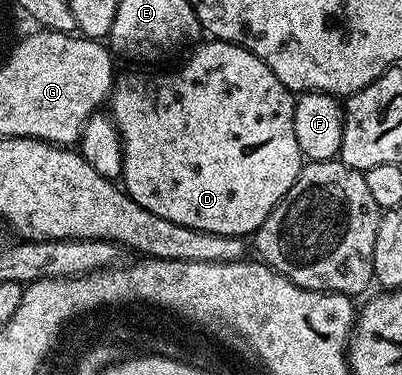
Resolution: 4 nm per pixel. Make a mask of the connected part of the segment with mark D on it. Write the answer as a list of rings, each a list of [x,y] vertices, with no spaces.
[[[209,38],[207,42],[193,46],[192,56],[173,75],[143,75],[140,71],[132,71],[121,79],[119,76],[113,82],[110,114],[120,131],[120,140],[124,146],[122,187],[142,209],[158,217],[166,217],[166,221],[174,221],[174,225],[186,225],[186,229],[198,229],[202,233],[252,237],[262,225],[262,221],[266,221],[266,217],[270,217],[270,213],[279,205],[282,197],[290,193],[290,185],[298,181],[300,170],[306,162],[303,153],[298,149],[298,137],[294,137],[296,99],[293,92],[288,91],[286,85],[278,81],[278,77],[274,77],[270,65],[254,57],[254,53],[236,43],[227,43],[221,39]]]

